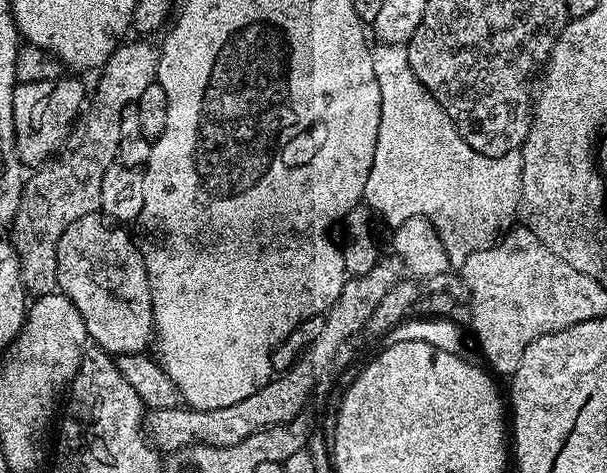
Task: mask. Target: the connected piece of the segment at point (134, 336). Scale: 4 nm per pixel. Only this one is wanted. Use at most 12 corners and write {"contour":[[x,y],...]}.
{"contour":[[84,215],[58,240],[58,291],[111,354],[155,339],[142,255]]}

